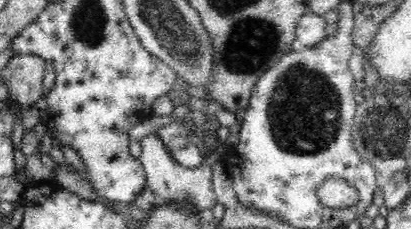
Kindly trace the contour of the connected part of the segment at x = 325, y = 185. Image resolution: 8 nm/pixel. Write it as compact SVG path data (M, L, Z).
M327 178L317 188L317 199L325 207L346 209L360 203L359 191L343 178Z

